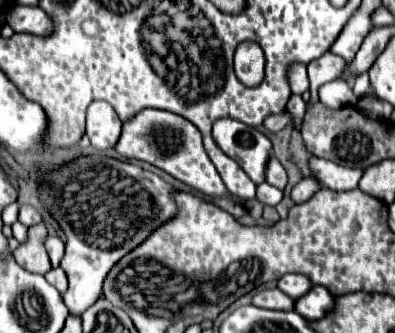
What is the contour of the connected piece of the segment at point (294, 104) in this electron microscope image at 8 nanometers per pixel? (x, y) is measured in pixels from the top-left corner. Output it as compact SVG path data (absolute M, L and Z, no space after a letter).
M292 95L290 101L288 101L288 111L290 115L294 117L294 129L300 133L300 123L302 123L302 117L304 117L304 111L306 111L306 103L302 101L300 95Z

